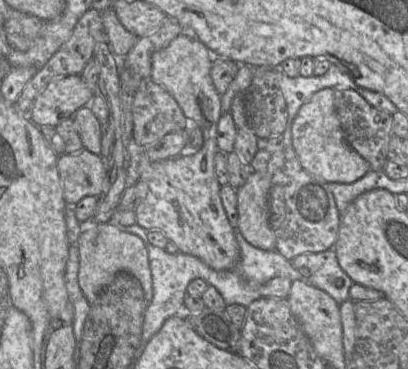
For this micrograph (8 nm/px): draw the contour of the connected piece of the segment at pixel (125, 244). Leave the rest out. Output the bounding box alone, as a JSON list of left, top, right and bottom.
[76,223,152,305]

